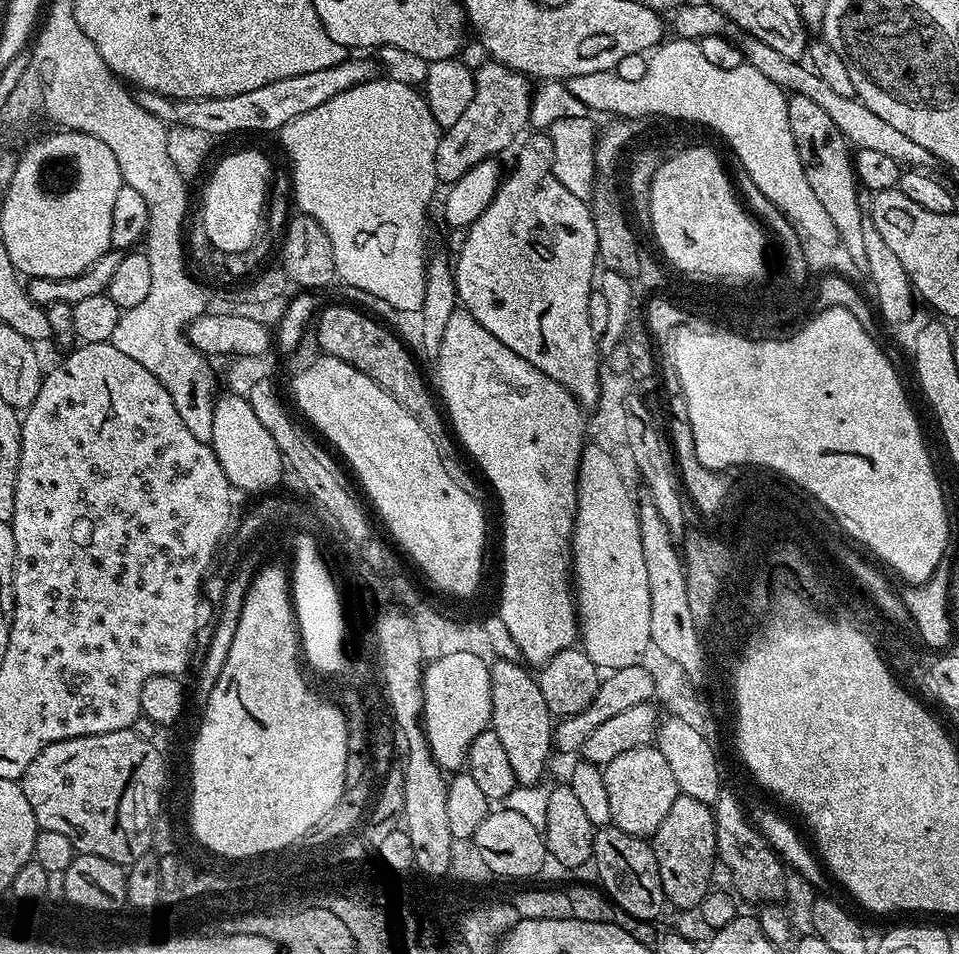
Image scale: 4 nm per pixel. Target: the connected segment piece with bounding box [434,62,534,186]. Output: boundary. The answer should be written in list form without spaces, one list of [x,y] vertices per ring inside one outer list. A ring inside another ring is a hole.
[[[487,63],[480,69],[475,69],[474,98],[470,98],[470,106],[462,110],[462,118],[458,118],[454,126],[443,129],[440,133],[434,170],[441,185],[454,185],[458,178],[466,174],[466,170],[478,166],[478,162],[499,157],[499,152],[510,147],[512,143],[515,145],[521,139],[520,131],[524,127],[529,127],[534,93],[533,81],[506,64]]]

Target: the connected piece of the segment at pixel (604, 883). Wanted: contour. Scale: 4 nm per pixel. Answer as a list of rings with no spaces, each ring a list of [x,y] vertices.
[[[615,826],[601,827],[592,837],[592,859],[596,864],[596,876],[600,879],[599,887],[603,889],[609,900],[634,918],[656,922],[666,909],[664,891],[662,890],[662,874],[658,874],[655,847],[645,837],[626,834],[626,830]]]

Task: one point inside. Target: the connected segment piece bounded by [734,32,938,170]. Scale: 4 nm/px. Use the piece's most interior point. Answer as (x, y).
(862, 128)

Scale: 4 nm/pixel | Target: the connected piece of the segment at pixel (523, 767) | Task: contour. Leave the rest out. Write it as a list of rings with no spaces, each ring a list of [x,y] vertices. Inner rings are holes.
[[[515,660],[491,661],[490,694],[492,695],[492,718],[490,731],[498,734],[502,746],[506,746],[506,759],[516,775],[517,785],[536,786],[541,783],[544,770],[548,766],[548,758],[554,754],[552,733],[554,717],[546,706],[546,698],[542,698],[539,679],[527,672],[523,663]]]

